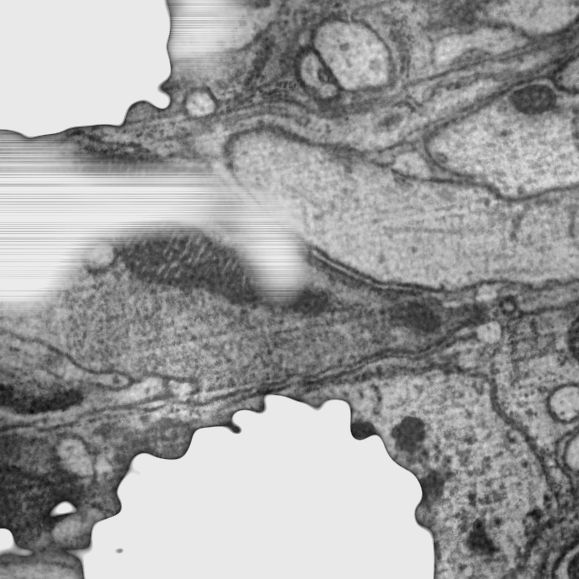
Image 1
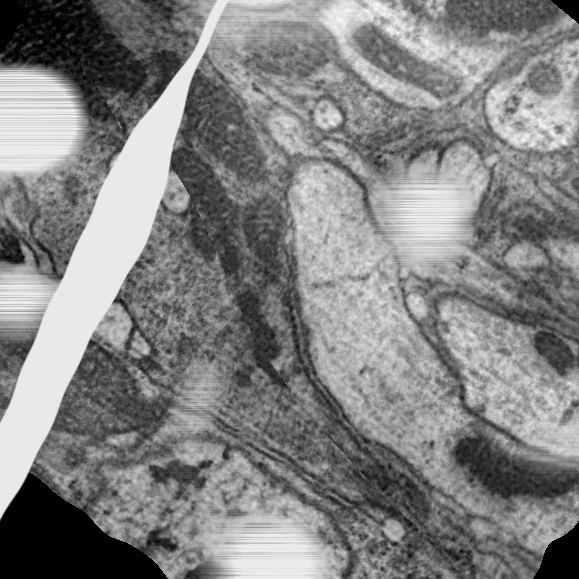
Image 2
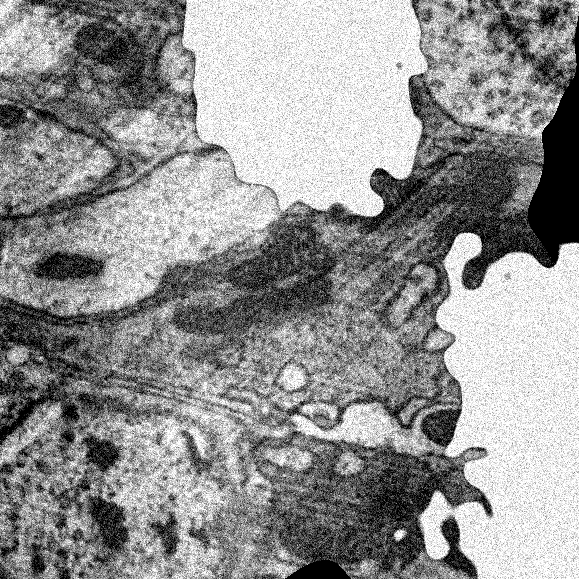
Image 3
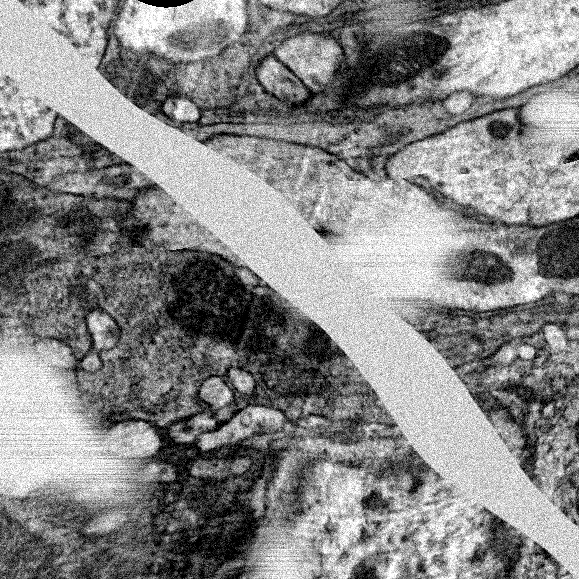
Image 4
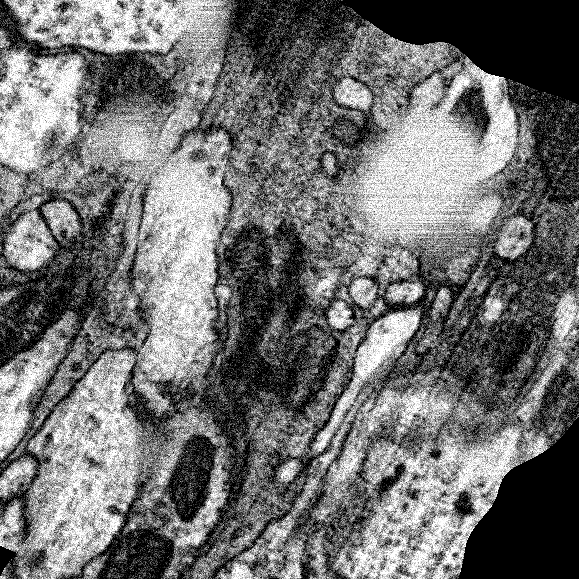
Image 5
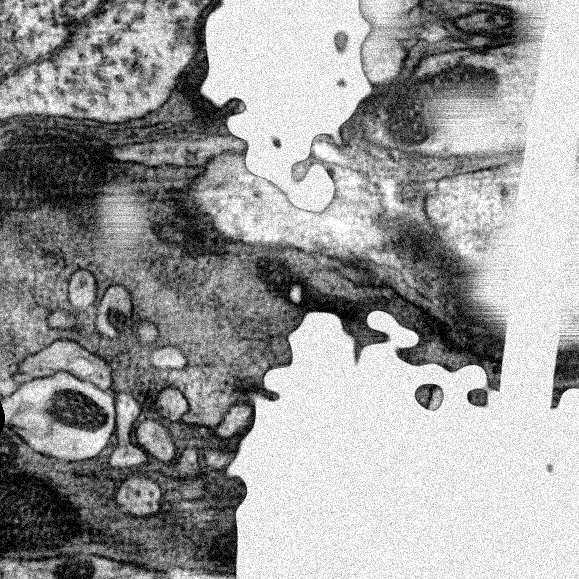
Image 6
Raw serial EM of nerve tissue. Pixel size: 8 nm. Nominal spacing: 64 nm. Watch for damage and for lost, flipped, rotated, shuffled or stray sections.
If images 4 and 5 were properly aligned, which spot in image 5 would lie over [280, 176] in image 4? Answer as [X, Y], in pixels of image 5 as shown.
[175, 256]

